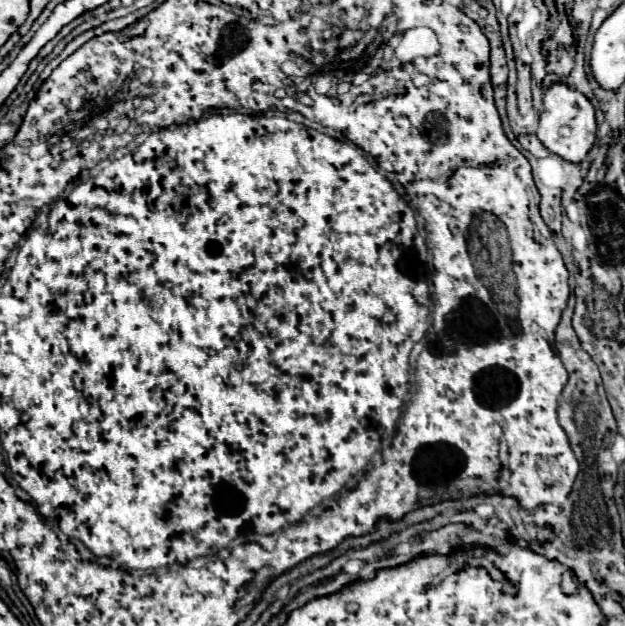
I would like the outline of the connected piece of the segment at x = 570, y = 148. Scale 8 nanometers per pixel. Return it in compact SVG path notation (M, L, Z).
M552 84L544 94L544 110L540 114L538 138L550 152L562 156L564 160L582 162L596 138L594 106L582 92L570 88L568 84Z

